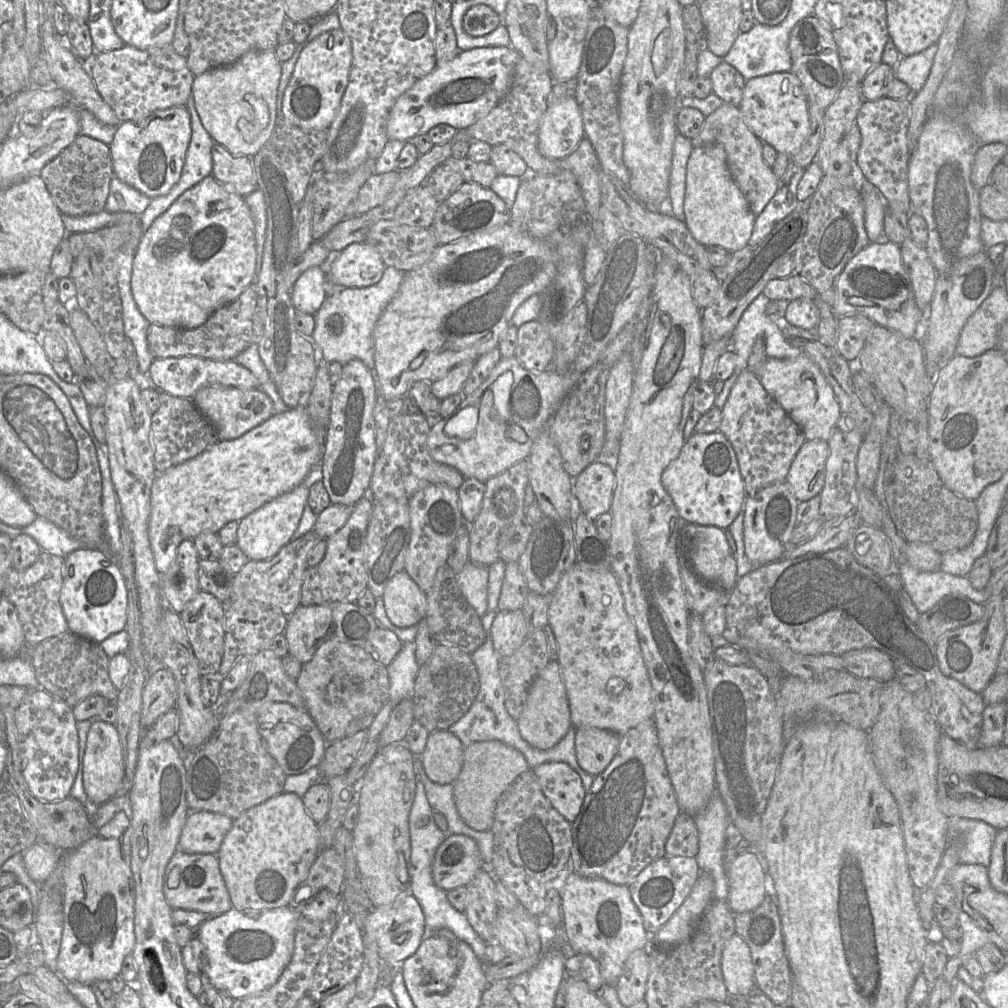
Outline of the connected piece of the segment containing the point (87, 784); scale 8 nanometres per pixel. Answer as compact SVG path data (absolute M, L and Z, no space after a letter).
M96 719L87 734L83 759L83 785L89 800L97 805L107 802L120 789L124 778L124 761L120 738L114 724Z

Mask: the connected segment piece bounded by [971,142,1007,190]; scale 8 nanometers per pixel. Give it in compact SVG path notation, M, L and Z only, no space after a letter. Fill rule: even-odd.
M989 143L978 148L971 171L971 181L980 190L989 183L994 167L999 164L1007 150L1003 143Z

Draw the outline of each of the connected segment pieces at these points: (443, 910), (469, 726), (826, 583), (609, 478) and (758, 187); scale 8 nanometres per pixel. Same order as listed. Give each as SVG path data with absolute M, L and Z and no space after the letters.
M420 779L416 781L414 800L409 812L410 831L410 893L416 898L425 917L425 936L435 935L439 929L449 929L456 938L465 942L473 950L476 957L483 963L487 944L477 935L464 913L457 911L448 901L447 892L438 887L432 877L432 865L435 853L443 842L446 834L436 825L431 808L426 797L425 788Z
M490 611L481 618L482 627L485 632L485 641L477 650L471 653L471 658L477 669L480 681L477 696L469 710L447 730L455 734L465 747L481 741L496 740L505 743L520 751L524 755L529 768L532 770L547 762L564 762L578 773L584 789L588 791L595 777L584 771L577 761L575 751L576 729L574 727L572 727L565 737L551 749L539 750L532 747L522 738L517 720L514 720L507 712L504 705L504 690L499 674L500 656L495 651L491 639L491 625L495 615L496 611Z
M841 547L824 553L808 553L794 559L782 558L766 565L754 567L755 568L753 568L752 571L742 578L739 578L735 587L729 592L729 594L727 594L727 599L725 601L726 629L722 635L731 645L738 646L738 648L746 652L755 653L769 653L769 651L793 651L801 654L833 654L840 656L849 651L863 648L875 648L881 650L894 661L903 662L923 675L926 681L926 687L929 689L931 694L930 711L942 733L945 733L951 739L954 739L967 747L977 747L976 745L981 733L983 711L985 708L985 702L981 694L972 691L957 680L945 676L941 672L938 664L935 644L931 642L929 638L917 627L917 625L907 617L901 606L898 593L884 582L883 577L877 575L869 568L857 562L846 547Z
M595 461L573 479L575 506L595 521L611 510L616 479L613 463Z
M723 103L705 117L702 129L691 142L693 148L714 143L724 147L732 179L747 200L750 210L758 216L777 192L780 180L763 160L763 143L745 124L739 106Z

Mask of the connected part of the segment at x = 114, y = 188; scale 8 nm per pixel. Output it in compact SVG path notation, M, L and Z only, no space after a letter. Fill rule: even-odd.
M115 175L111 180L105 210L111 213L131 213L141 216L152 199Z

